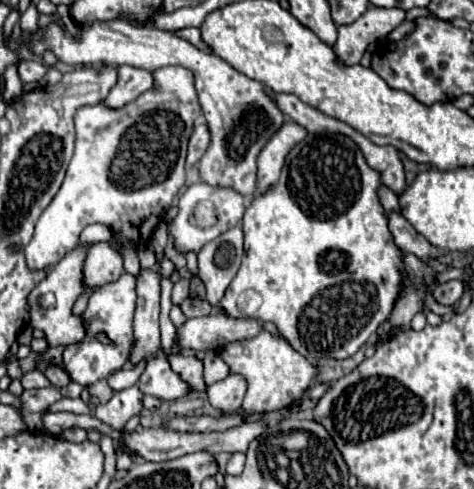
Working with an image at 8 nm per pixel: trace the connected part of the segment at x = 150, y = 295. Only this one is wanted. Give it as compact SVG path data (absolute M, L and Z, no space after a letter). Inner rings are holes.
M141 269L137 277L137 311L135 311L135 347L131 361L155 357L159 353L159 293L161 277L155 269Z

